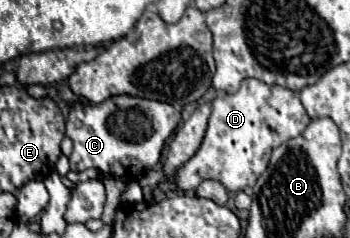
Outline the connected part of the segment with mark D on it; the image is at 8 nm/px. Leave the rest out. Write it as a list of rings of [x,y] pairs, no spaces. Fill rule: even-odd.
[[[243,79],[237,93],[221,93],[211,101],[211,115],[205,137],[197,153],[185,161],[175,173],[175,189],[195,189],[201,179],[217,179],[229,193],[251,189],[265,171],[271,151],[285,139],[299,135],[309,125],[309,115],[299,101],[297,91],[269,85],[269,93],[261,89],[259,79]]]

